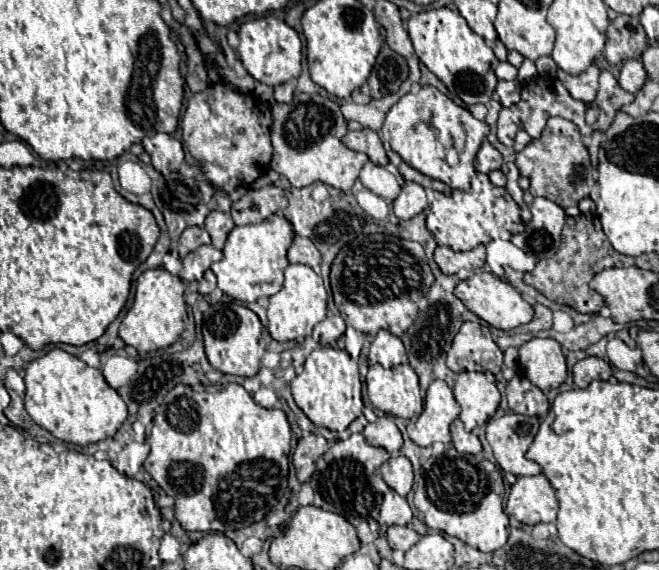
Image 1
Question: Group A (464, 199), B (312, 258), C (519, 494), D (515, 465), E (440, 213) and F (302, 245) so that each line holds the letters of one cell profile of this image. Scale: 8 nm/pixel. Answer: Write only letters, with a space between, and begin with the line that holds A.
A E
B F
C
D

